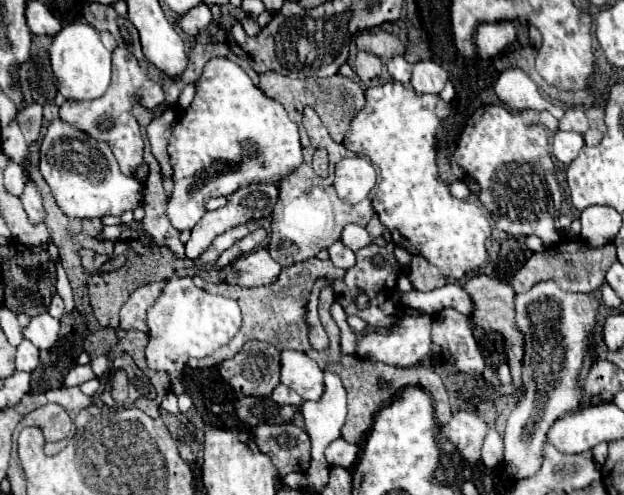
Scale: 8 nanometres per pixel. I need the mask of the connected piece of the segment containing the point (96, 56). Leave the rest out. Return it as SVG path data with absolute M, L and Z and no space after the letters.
M88 23L64 25L50 47L52 73L58 79L58 91L66 99L96 99L102 97L110 85L110 51L102 45L98 31Z

